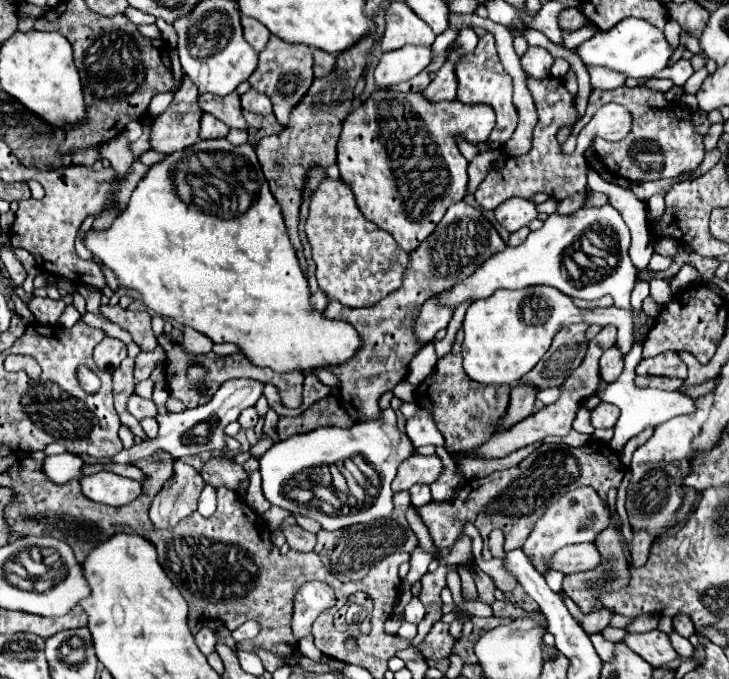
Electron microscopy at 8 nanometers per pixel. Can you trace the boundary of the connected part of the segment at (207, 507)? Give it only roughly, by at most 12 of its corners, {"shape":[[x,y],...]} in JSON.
{"shape":[[206,486],[198,500],[198,512],[212,516],[216,510],[216,488]]}

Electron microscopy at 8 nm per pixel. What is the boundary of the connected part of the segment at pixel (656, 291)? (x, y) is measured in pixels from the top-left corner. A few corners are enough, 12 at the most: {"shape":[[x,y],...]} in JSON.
{"shape":[[650,280],[650,296],[660,306],[672,300],[666,280]]}

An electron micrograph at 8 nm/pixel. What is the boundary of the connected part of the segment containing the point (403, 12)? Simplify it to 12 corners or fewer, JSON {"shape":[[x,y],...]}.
{"shape":[[404,2],[386,8],[382,52],[432,46],[436,34]]}

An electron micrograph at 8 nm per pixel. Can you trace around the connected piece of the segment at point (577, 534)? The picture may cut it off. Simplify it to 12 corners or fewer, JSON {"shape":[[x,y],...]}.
{"shape":[[576,488],[536,520],[522,550],[540,574],[570,544],[596,542],[610,508]]}

